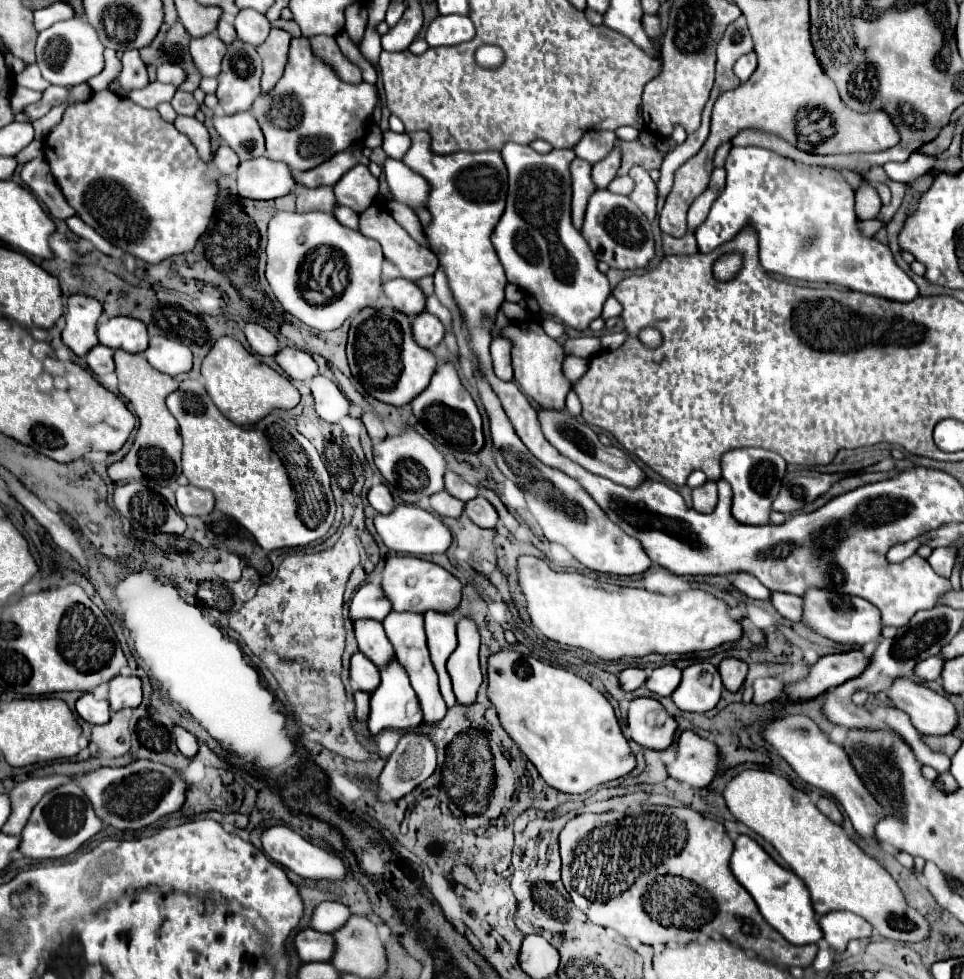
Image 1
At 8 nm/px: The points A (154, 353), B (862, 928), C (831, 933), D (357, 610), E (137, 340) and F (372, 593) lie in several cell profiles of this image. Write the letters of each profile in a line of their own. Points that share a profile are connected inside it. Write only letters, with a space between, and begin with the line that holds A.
A
B C
D F
E

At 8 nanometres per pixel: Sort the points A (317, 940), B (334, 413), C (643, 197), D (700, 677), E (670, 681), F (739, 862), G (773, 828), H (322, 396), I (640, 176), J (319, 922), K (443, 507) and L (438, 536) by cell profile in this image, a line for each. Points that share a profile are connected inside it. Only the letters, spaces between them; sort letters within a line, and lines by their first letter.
A
B H
C I
D
E
F
G
J
K
L

